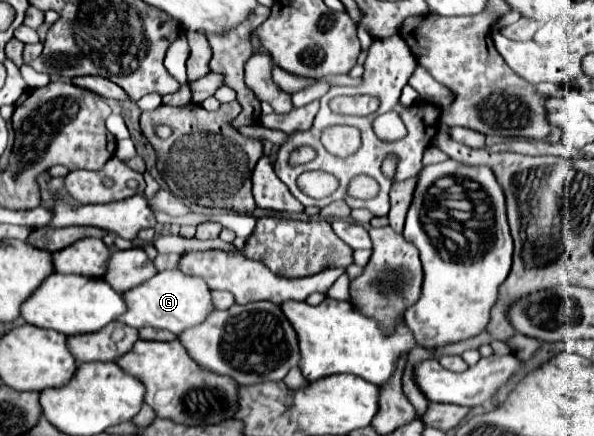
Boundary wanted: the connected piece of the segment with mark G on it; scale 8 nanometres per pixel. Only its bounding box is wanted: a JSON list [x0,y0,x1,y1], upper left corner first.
[121,269,213,335]

